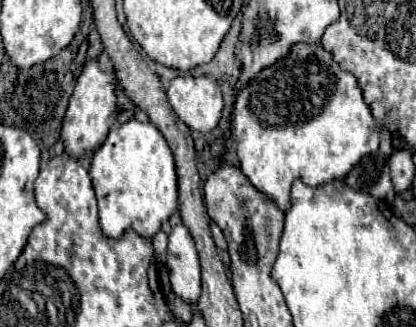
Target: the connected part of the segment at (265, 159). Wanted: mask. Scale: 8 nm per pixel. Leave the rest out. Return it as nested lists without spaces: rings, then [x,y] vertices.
[[[297,43],[283,59],[243,85],[233,105],[231,135],[237,145],[241,171],[263,195],[273,199],[285,211],[289,209],[291,185],[297,177],[311,187],[343,179],[361,157],[377,153],[381,131],[369,105],[365,105],[361,85],[357,85],[353,73],[345,73],[341,65],[333,61],[333,55],[319,43]]]

